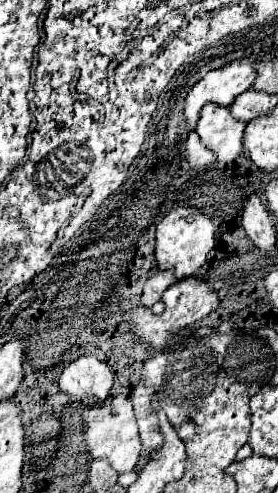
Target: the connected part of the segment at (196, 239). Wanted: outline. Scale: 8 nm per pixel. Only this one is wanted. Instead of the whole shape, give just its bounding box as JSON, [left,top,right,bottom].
[155,207,215,279]

